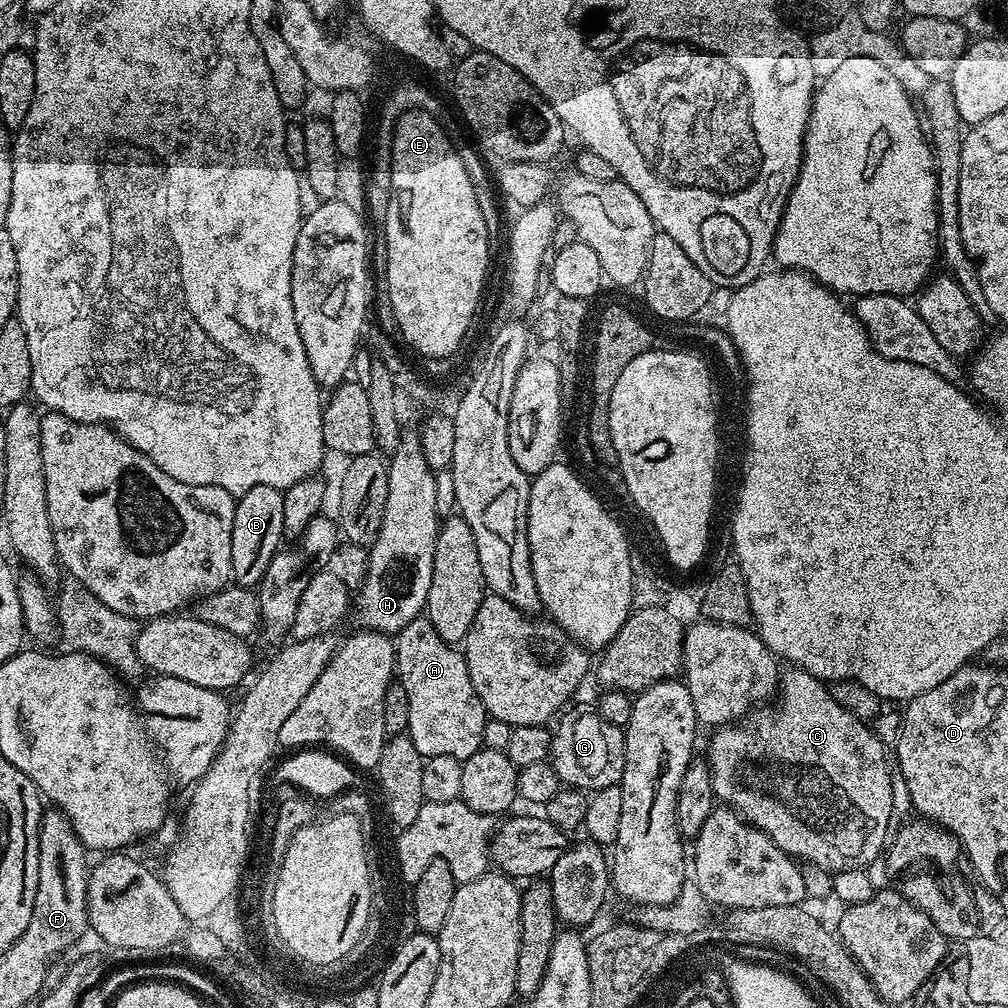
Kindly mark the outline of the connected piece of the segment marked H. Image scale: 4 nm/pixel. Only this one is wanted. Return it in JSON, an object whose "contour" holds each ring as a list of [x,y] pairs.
{"contour":[[[401,431],[398,446],[386,463],[386,510],[376,541],[368,548],[368,569],[354,596],[354,616],[356,612],[361,629],[395,634],[414,622],[428,607],[436,536],[441,521],[436,510],[436,473],[422,455],[419,431]]]}

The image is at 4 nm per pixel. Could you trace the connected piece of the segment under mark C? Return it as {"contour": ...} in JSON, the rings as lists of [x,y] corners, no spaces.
{"contour":[[[789,667],[783,673],[778,685],[778,695],[771,706],[760,706],[749,711],[748,715],[737,720],[734,724],[725,724],[717,727],[712,736],[712,741],[708,744],[708,769],[712,771],[712,781],[714,782],[714,794],[721,805],[733,808],[746,823],[754,825],[758,830],[767,834],[774,843],[787,854],[800,862],[807,862],[814,866],[831,872],[845,872],[855,868],[865,869],[868,864],[874,862],[882,856],[886,848],[886,841],[890,836],[888,823],[892,820],[894,805],[892,803],[891,782],[894,775],[890,767],[890,756],[884,753],[886,744],[876,735],[865,721],[854,718],[850,710],[846,710],[832,697],[831,687],[825,681],[810,674],[805,668]]]}

